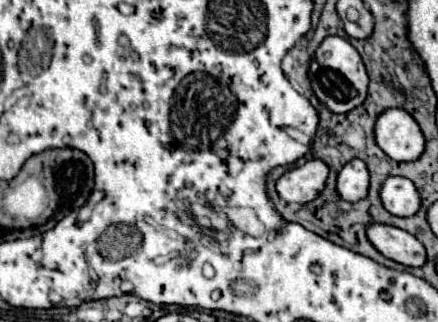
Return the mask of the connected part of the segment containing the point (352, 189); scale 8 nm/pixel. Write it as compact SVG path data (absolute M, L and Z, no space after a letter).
M359 158L347 162L337 176L337 192L347 202L363 200L369 194L369 170Z

